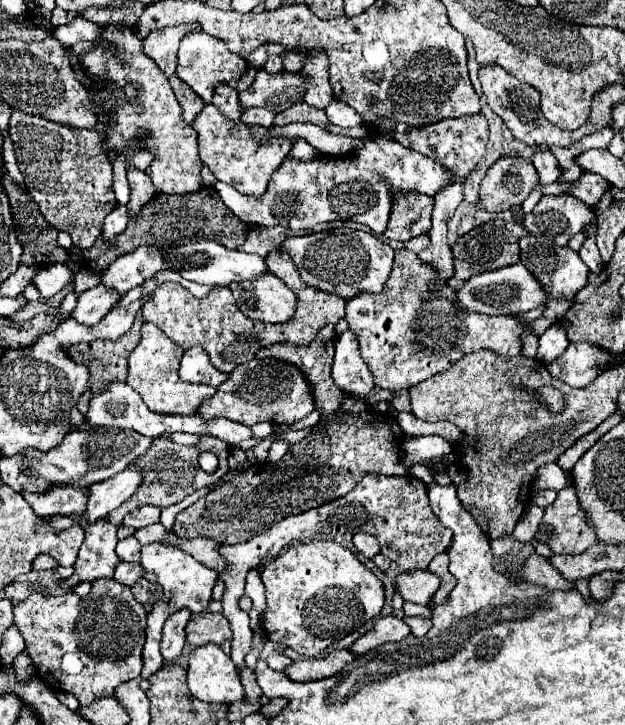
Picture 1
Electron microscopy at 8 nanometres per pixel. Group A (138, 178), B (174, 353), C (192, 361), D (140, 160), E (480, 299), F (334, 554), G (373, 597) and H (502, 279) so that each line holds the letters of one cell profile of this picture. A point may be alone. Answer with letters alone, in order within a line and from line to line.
A
B
C
D
E H
F G

